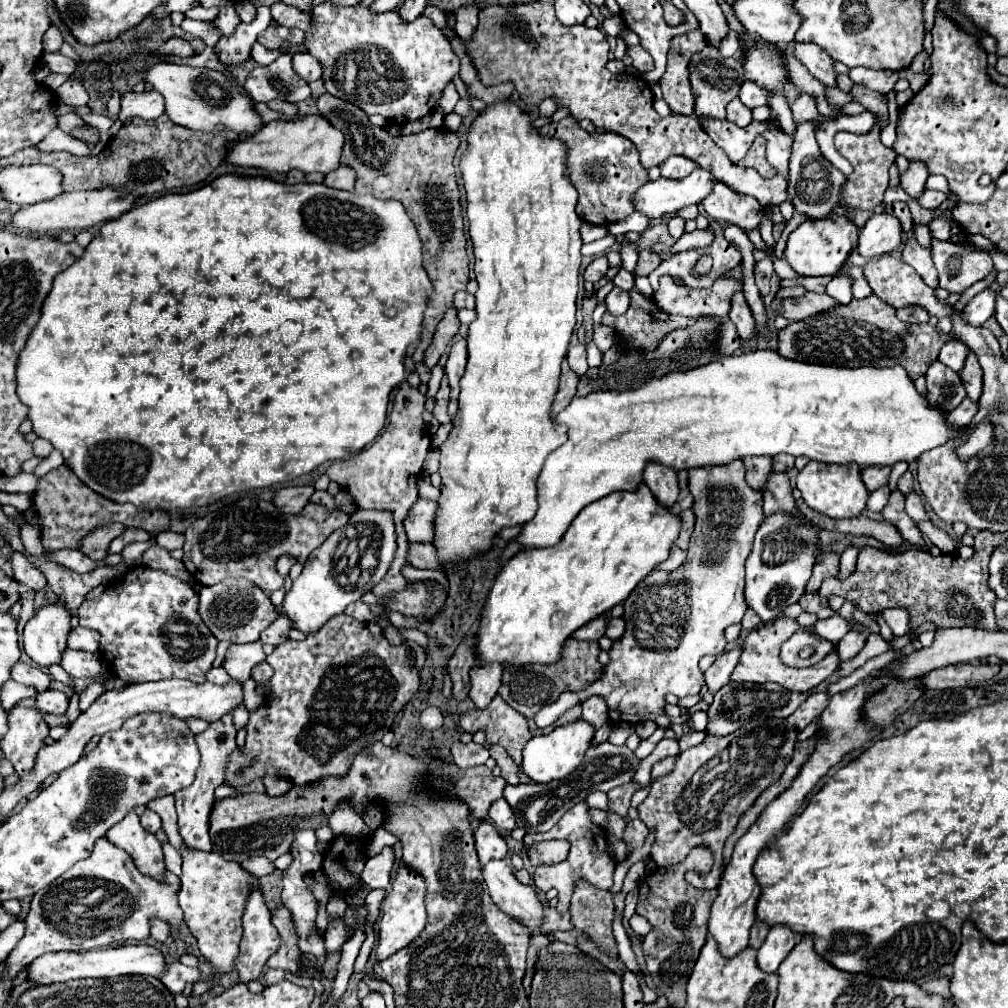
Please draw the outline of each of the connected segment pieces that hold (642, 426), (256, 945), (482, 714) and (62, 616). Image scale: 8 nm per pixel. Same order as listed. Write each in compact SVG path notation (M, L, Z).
M755 350L755 352L747 352L747 354L739 354L739 356L725 356L721 358L721 362L711 362L707 366L699 366L691 372L671 372L669 376L661 376L661 378L655 378L651 380L649 384L643 384L641 388L637 390L625 390L625 392L615 392L615 390L609 390L609 392L591 392L583 398L573 398L571 404L557 414L555 418L555 424L565 424L567 426L567 434L569 434L569 440L557 448L555 452L549 454L539 478L537 478L537 502L539 502L539 508L537 508L537 514L533 516L533 520L529 520L527 524L521 526L521 534L515 538L517 544L525 546L525 548L547 548L547 546L553 546L553 544L559 544L559 540L563 538L563 534L567 532L569 524L575 520L575 516L591 502L611 494L611 492L617 492L617 490L635 490L643 478L643 468L649 460L655 460L655 462L661 462L665 466L671 466L673 470L689 470L689 468L697 468L697 466L707 466L707 464L729 464L731 460L735 458L745 458L745 456L777 456L781 452L785 454L791 454L791 456L807 456L811 460L817 460L817 462L825 462L825 464L849 464L849 462L855 462L859 464L861 468L865 466L893 466L897 462L917 462L917 458L931 450L931 448L937 448L937 446L943 446L947 444L949 440L953 438L965 438L965 442L957 448L957 456L959 460L963 462L969 462L973 456L977 456L983 448L991 446L995 442L995 428L993 424L989 424L989 420L981 420L973 430L969 426L951 426L947 422L947 414L937 410L937 408L931 408L929 400L925 394L919 394L915 384L909 380L905 368L901 366L893 366L893 368L839 368L839 366L819 366L819 364L805 364L805 362L797 362L797 360L787 360L783 356L779 356L777 352L773 350Z
M261 888L251 892L243 914L243 940L237 956L237 972L241 982L255 980L267 962L267 958L279 946L279 932L271 924L269 908L265 906Z
M499 694L491 700L489 708L473 708L465 714L461 714L461 728L469 734L475 734L477 730L483 730L487 734L489 744L499 744L507 750L507 754L515 760L519 768L519 780L521 784L529 784L527 776L523 776L523 746L531 740L531 732L527 726L525 716L515 712Z
M63 602L41 606L23 628L27 656L43 668L59 664L61 652L67 648L67 634L71 630L69 620L71 616Z

